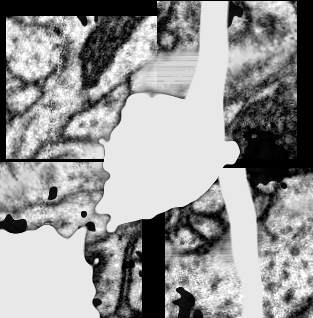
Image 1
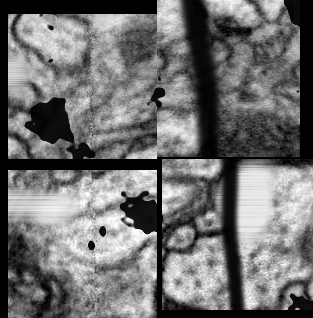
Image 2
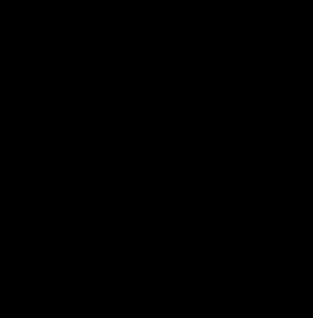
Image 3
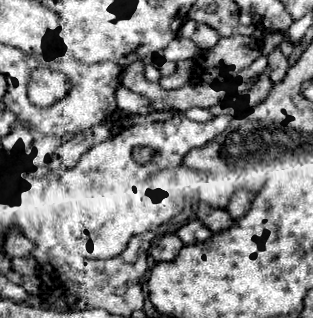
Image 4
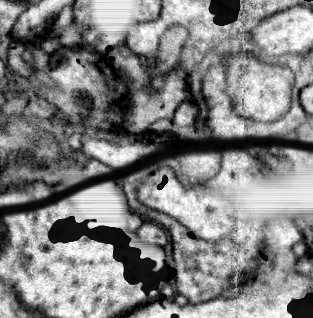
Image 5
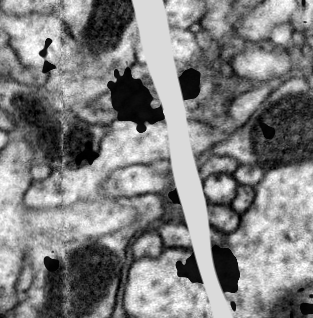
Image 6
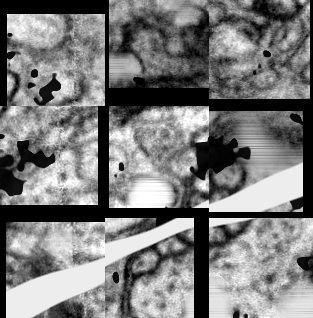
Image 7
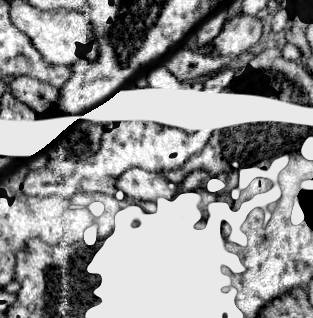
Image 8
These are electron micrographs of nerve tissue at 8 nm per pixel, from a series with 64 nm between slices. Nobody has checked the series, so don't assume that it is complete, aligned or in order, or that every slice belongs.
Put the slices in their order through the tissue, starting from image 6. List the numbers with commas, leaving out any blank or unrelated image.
6, 8, 1, 2, 4, 7, 5

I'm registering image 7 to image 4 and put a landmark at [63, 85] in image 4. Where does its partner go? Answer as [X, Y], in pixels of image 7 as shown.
[74, 86]

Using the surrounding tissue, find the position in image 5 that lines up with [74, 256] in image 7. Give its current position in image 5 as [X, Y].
[235, 242]

